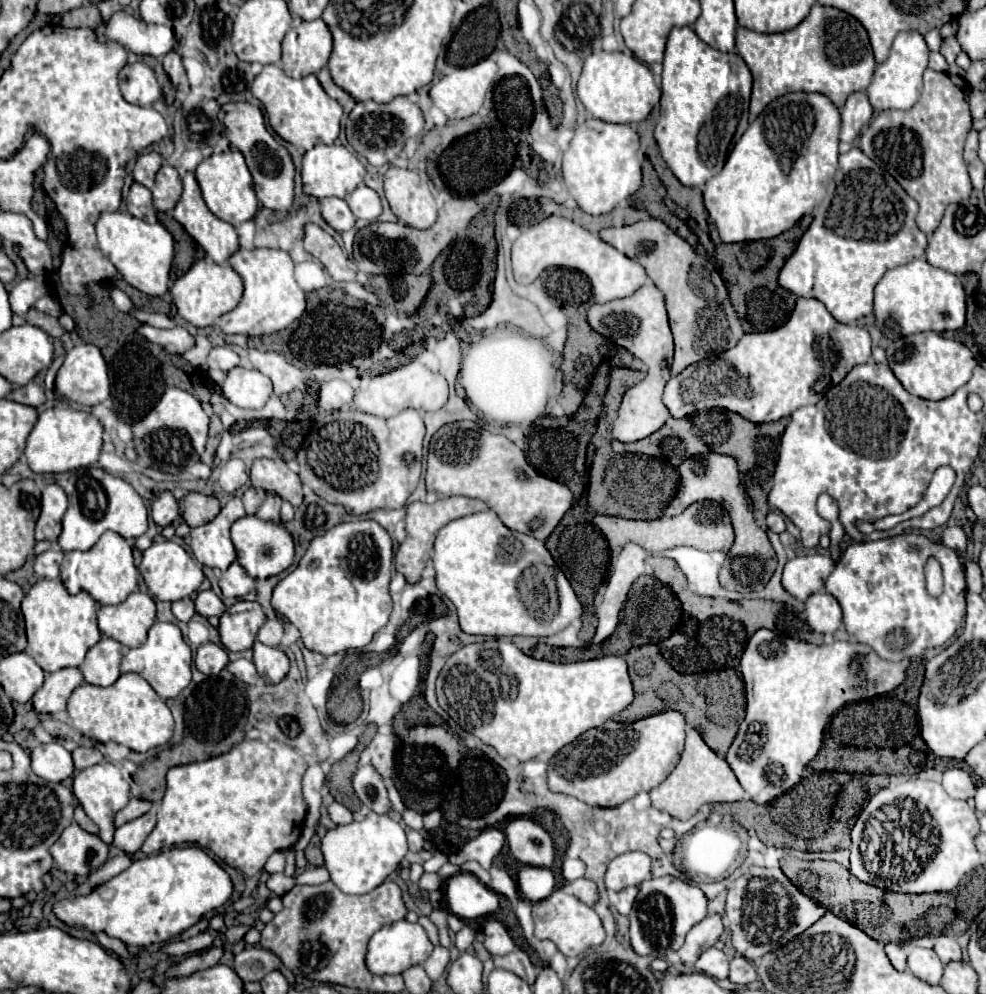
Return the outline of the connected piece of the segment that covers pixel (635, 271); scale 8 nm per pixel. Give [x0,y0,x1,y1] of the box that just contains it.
[512,215,648,303]

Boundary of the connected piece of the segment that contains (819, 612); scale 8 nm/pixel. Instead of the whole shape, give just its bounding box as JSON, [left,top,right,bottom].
[806,591,842,633]

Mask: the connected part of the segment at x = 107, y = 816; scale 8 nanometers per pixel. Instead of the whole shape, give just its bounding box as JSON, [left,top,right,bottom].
[74,761,130,843]

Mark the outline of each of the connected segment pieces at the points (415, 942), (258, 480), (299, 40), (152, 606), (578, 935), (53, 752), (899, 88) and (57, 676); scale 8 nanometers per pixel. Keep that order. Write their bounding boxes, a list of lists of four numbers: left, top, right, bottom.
[[366,919,434,975],[250,459,302,509],[282,19,332,79],[98,593,156,647],[532,889,606,957],[32,743,74,783],[866,31,928,109],[32,667,84,715]]

